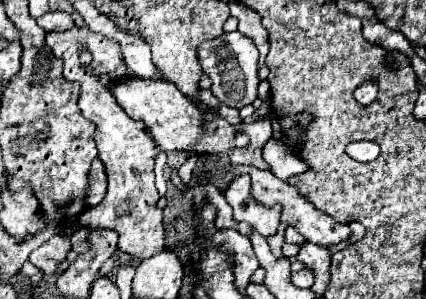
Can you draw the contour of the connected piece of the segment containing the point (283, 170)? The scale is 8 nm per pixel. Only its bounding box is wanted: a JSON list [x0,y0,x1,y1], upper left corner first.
[263,139,309,181]

